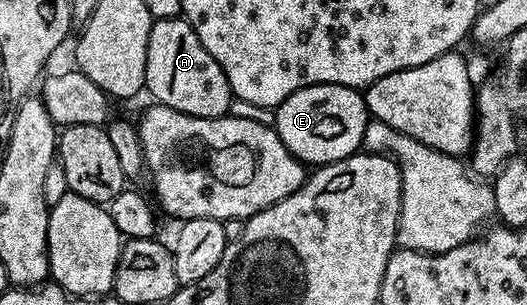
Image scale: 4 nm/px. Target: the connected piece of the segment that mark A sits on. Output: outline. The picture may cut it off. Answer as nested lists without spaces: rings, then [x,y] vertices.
[[[181,17],[154,20],[147,43],[145,89],[156,104],[196,117],[224,117],[230,112],[229,101],[234,100],[227,75],[223,75],[199,35],[195,35],[188,21]]]

